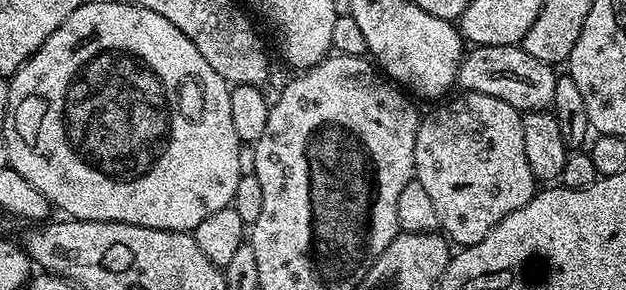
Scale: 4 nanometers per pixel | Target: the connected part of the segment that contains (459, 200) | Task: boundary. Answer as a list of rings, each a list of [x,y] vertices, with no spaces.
[[[489,94],[458,95],[444,99],[435,106],[440,108],[420,119],[414,179],[425,186],[437,210],[439,228],[448,241],[455,246],[466,246],[481,242],[493,226],[513,214],[513,210],[521,210],[525,202],[535,197],[537,181],[525,159],[520,112],[509,106],[509,102],[501,102],[501,98],[489,98]]]

